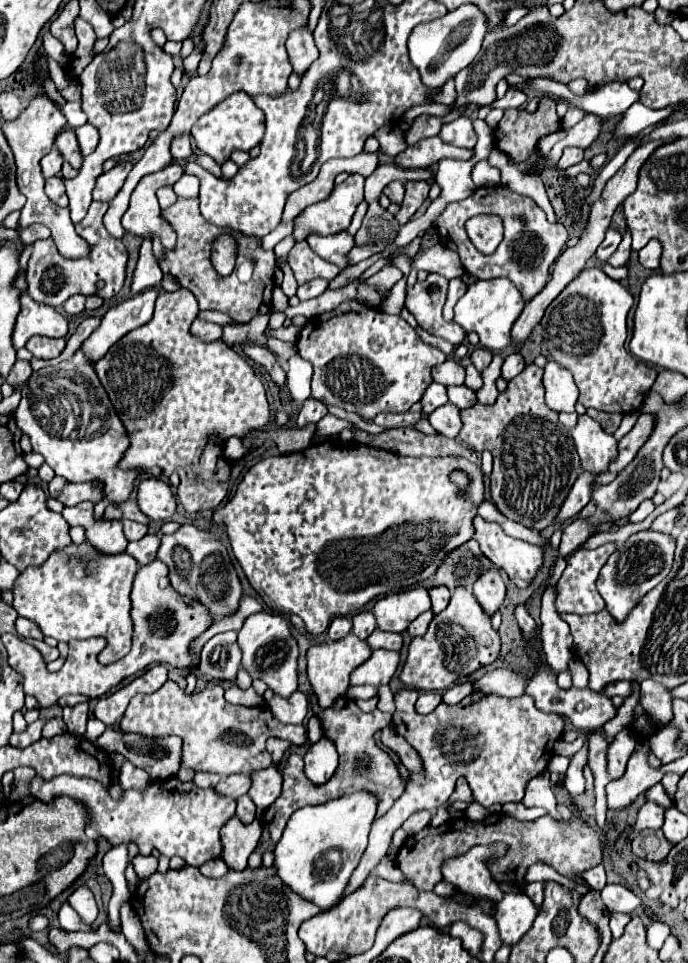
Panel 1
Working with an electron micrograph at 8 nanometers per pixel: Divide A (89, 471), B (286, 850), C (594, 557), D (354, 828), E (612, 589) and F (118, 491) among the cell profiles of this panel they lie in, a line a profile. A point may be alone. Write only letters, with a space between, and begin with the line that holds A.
A F
B D
C
E

